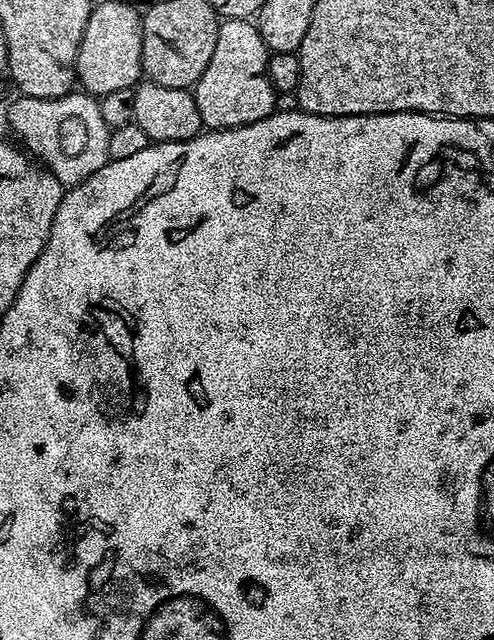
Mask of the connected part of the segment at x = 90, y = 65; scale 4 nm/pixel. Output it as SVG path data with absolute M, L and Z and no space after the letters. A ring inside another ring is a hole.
M97 3L93 7L92 18L86 22L84 42L78 46L76 55L76 78L83 91L99 98L113 90L132 88L141 79L141 19L141 9L132 4Z

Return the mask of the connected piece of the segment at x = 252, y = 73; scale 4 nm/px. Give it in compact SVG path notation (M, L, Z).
M225 19L218 30L218 42L214 42L214 55L210 57L210 66L202 74L202 78L194 85L194 95L198 114L202 118L204 128L237 128L258 122L271 116L276 111L275 98L277 91L268 80L269 51L262 42L260 32L251 19Z

